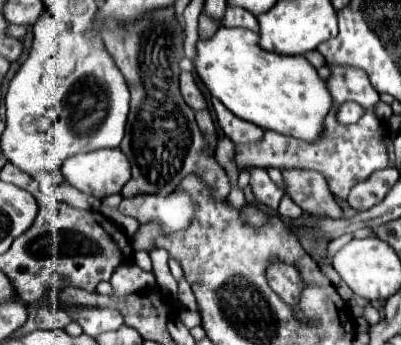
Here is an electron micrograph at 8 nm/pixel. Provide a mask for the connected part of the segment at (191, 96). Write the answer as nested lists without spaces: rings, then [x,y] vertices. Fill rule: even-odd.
[[[180,73],[180,91],[190,109],[194,109],[194,111],[206,109],[206,99],[200,93],[200,89],[196,87],[192,73]]]

